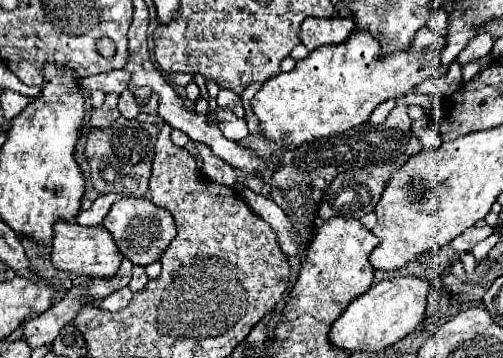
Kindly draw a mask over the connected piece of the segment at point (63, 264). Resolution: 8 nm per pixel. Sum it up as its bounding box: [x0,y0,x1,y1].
[51,223,121,277]

